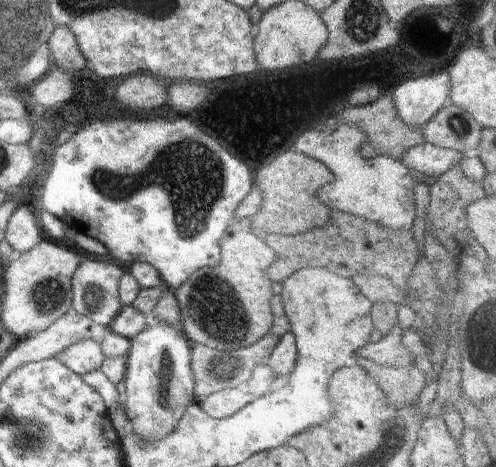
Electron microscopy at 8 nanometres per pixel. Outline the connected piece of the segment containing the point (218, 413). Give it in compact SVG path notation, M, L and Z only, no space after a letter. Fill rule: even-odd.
M245 388L224 389L209 394L199 405L208 416L223 419L234 414L255 399L256 397L252 396L252 393Z

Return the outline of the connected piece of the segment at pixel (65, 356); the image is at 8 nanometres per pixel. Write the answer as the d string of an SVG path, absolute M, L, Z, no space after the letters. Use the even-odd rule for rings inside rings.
M83 340L62 349L52 359L64 363L70 370L83 377L91 370L100 369L104 356L93 340Z

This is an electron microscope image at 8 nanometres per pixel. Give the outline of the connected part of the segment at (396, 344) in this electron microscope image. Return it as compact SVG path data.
M397 325L379 342L368 343L365 347L358 349L353 359L365 358L385 367L403 368L414 364L414 356L402 343L403 332L404 330Z

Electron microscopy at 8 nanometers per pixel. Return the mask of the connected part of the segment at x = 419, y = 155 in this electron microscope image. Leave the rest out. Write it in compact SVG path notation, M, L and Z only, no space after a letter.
M424 143L409 148L401 161L412 171L423 174L426 178L438 178L452 167L459 166L465 154L454 149Z

